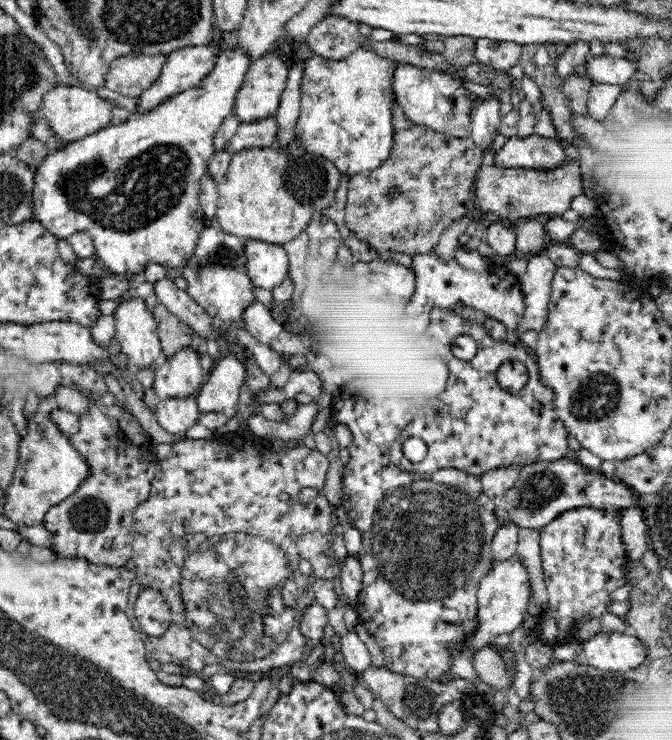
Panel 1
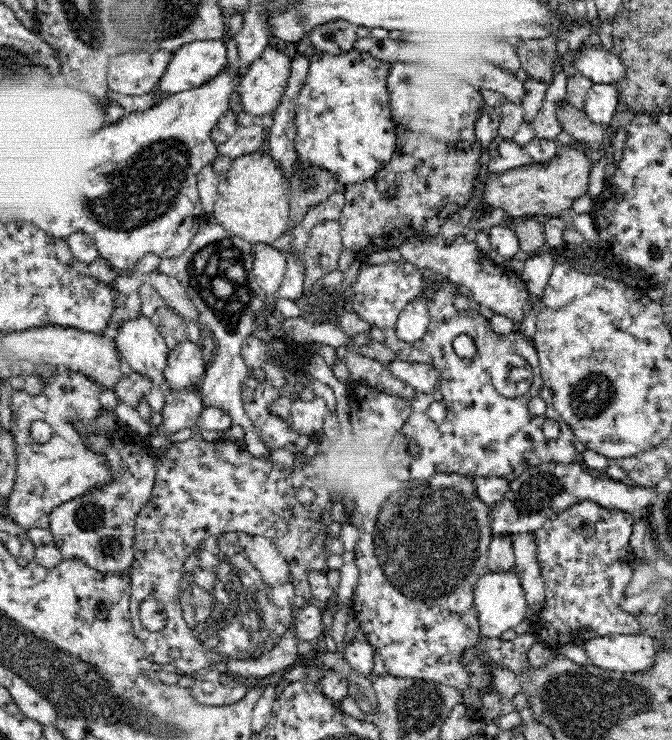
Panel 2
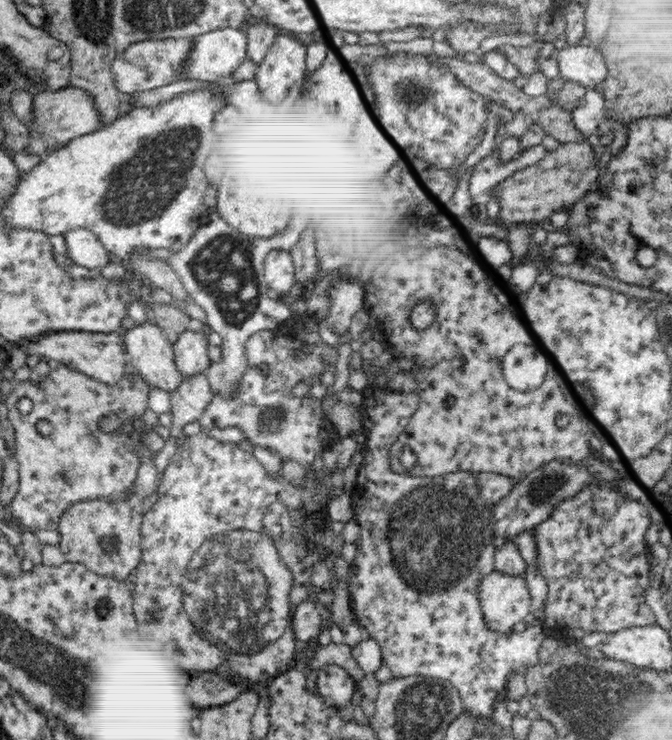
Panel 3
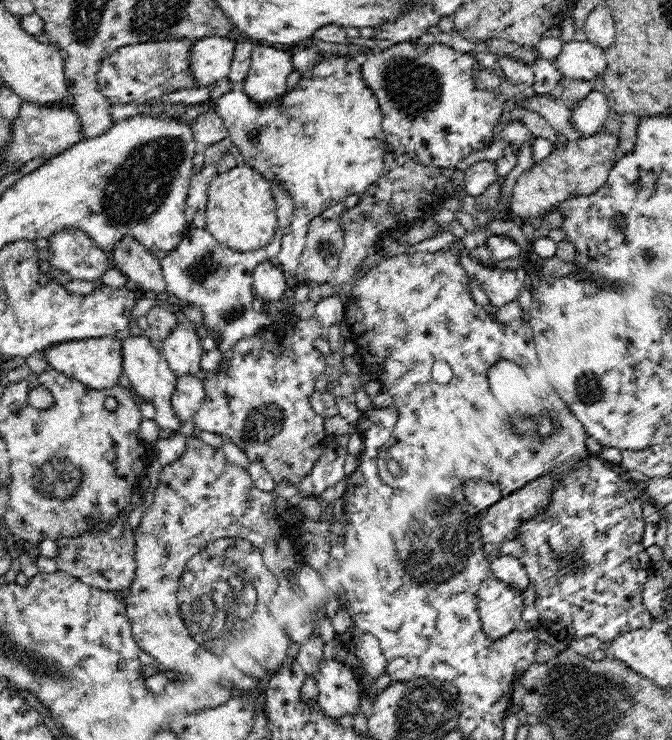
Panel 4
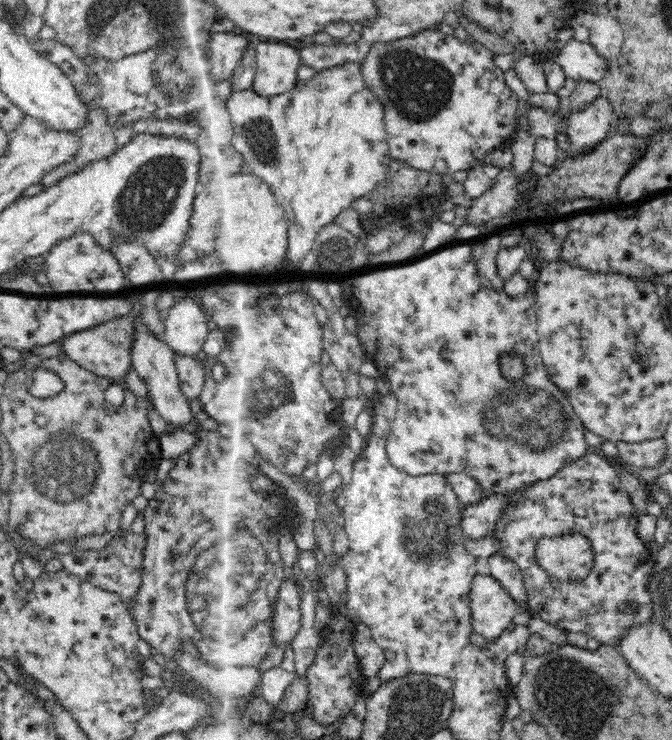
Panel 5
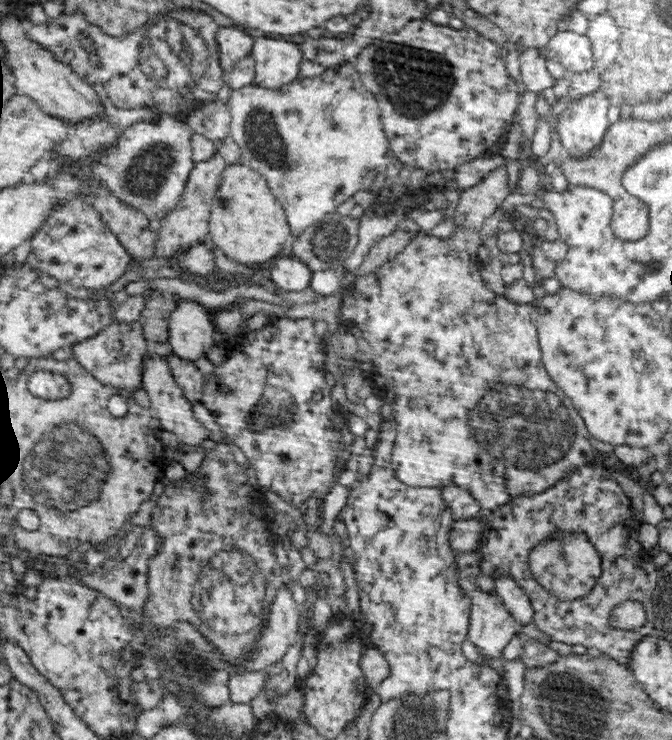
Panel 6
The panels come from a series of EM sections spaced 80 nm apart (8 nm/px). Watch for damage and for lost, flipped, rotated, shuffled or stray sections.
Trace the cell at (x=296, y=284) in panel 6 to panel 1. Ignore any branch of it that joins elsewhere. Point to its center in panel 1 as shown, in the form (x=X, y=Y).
(x=267, y=264)

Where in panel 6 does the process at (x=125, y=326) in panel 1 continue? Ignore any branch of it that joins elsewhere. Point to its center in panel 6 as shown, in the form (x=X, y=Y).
(x=169, y=406)

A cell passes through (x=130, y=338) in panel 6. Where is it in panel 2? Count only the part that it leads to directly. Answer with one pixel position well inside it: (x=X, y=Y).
(x=67, y=348)

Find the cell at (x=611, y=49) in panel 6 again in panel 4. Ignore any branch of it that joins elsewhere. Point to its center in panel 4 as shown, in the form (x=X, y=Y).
(x=600, y=26)

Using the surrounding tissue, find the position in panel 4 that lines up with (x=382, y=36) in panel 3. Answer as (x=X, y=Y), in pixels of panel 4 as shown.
(x=384, y=35)

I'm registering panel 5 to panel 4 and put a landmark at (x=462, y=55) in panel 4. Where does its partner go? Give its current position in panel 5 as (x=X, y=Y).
(x=468, y=56)

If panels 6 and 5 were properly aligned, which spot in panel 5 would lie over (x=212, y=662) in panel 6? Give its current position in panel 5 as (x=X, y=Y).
(x=214, y=664)

